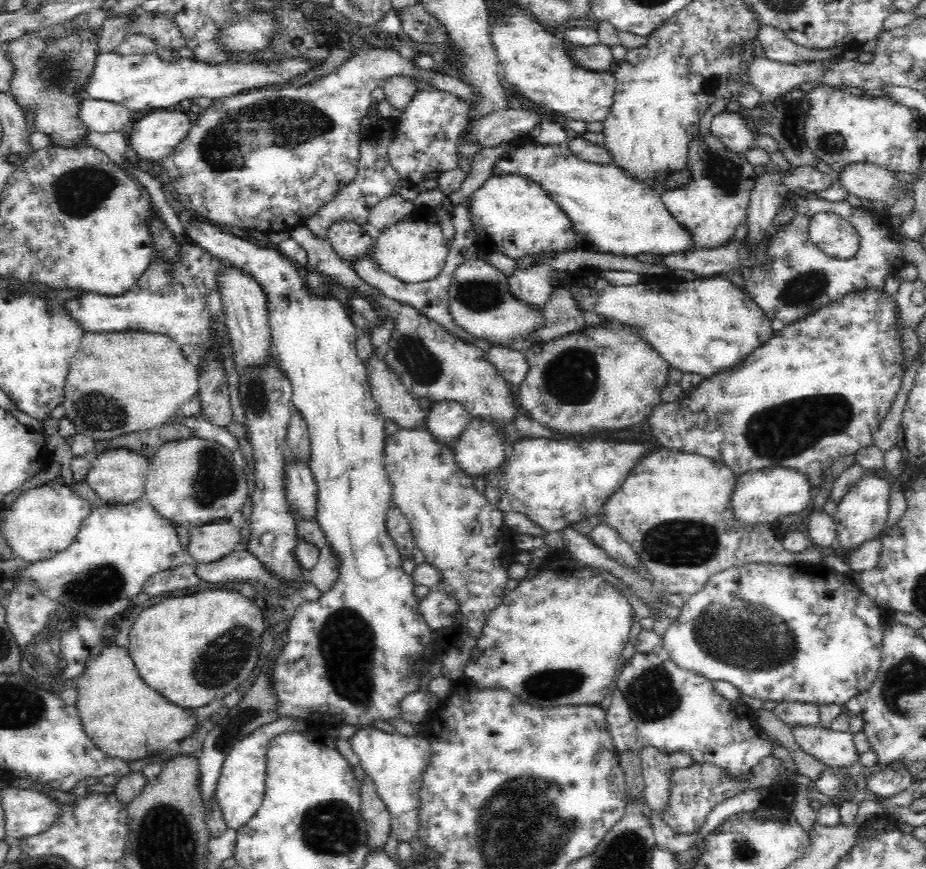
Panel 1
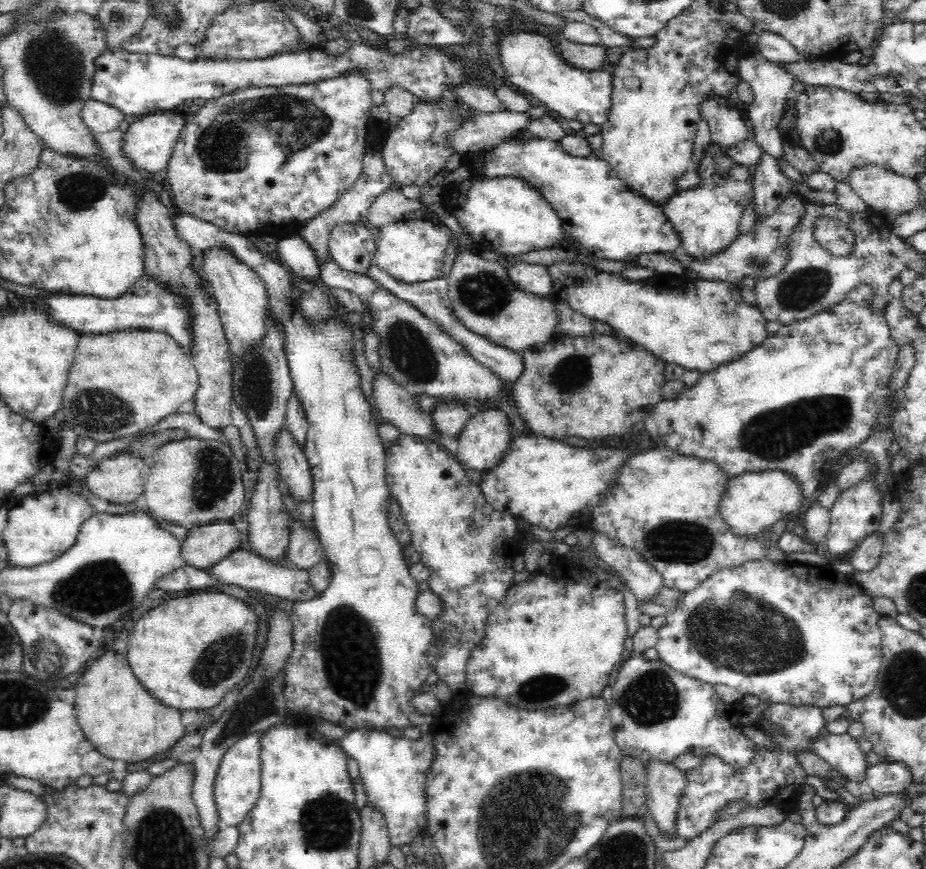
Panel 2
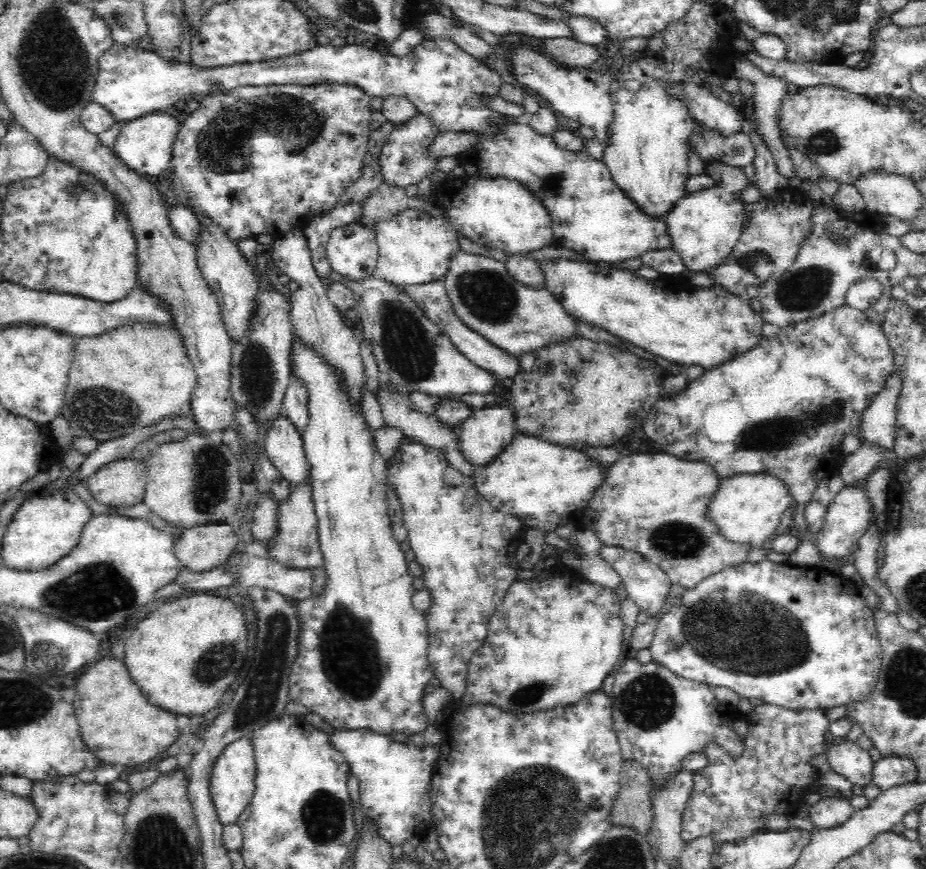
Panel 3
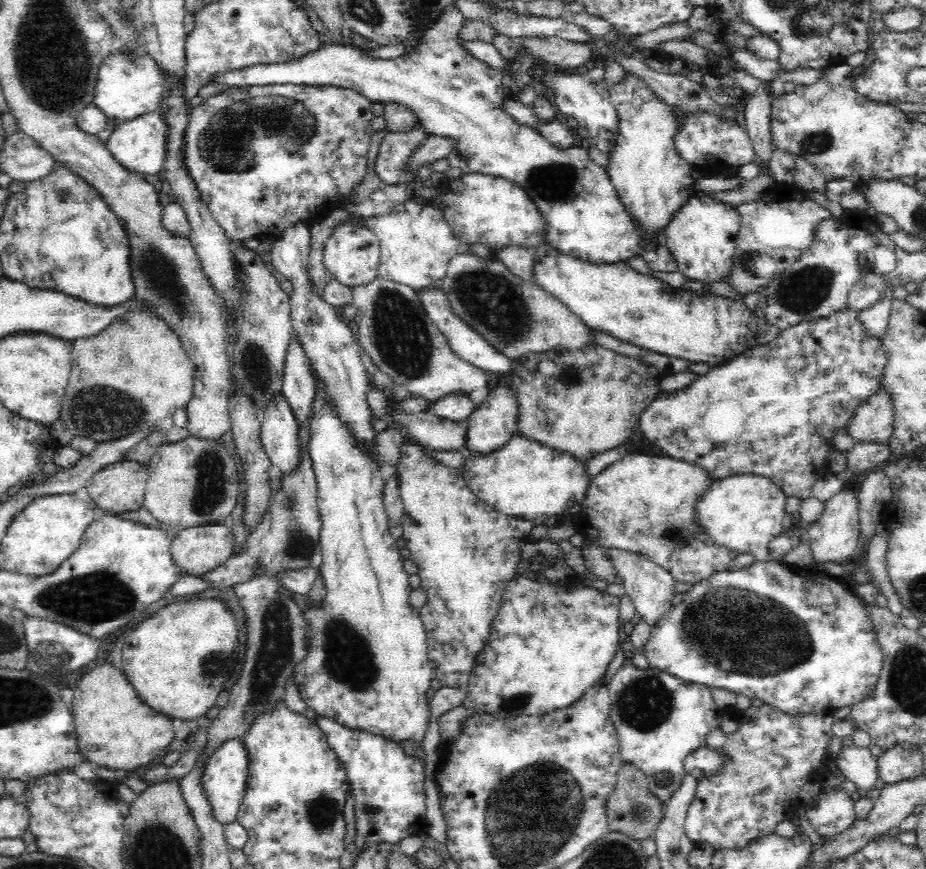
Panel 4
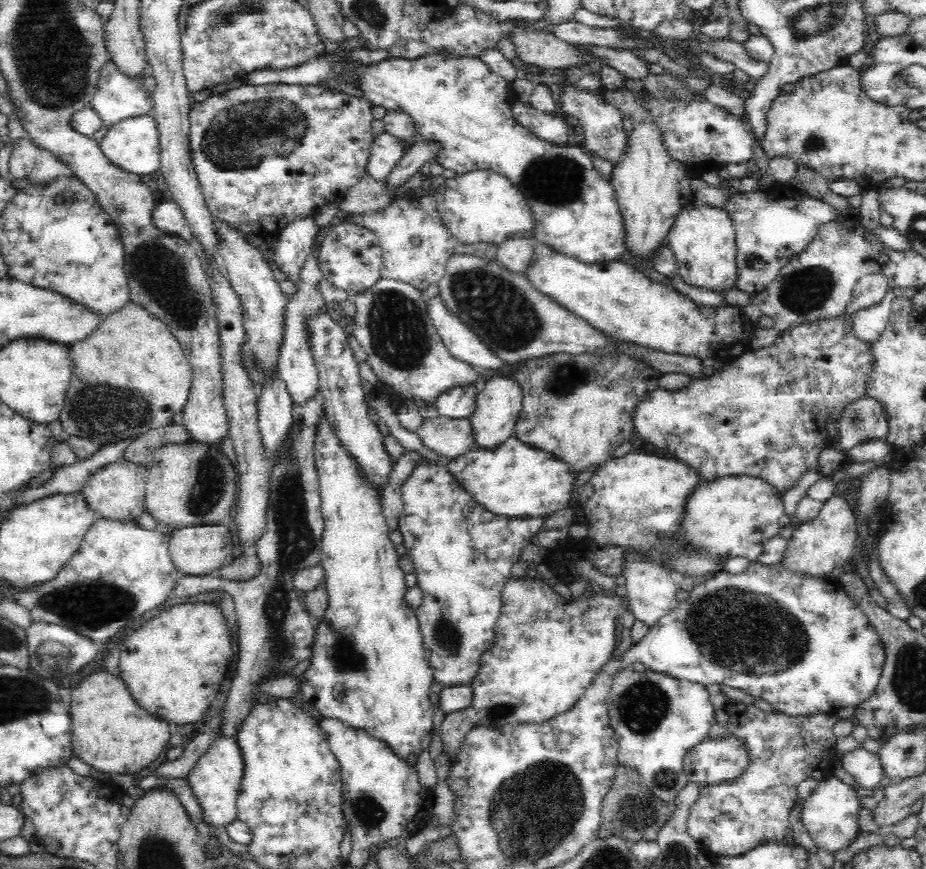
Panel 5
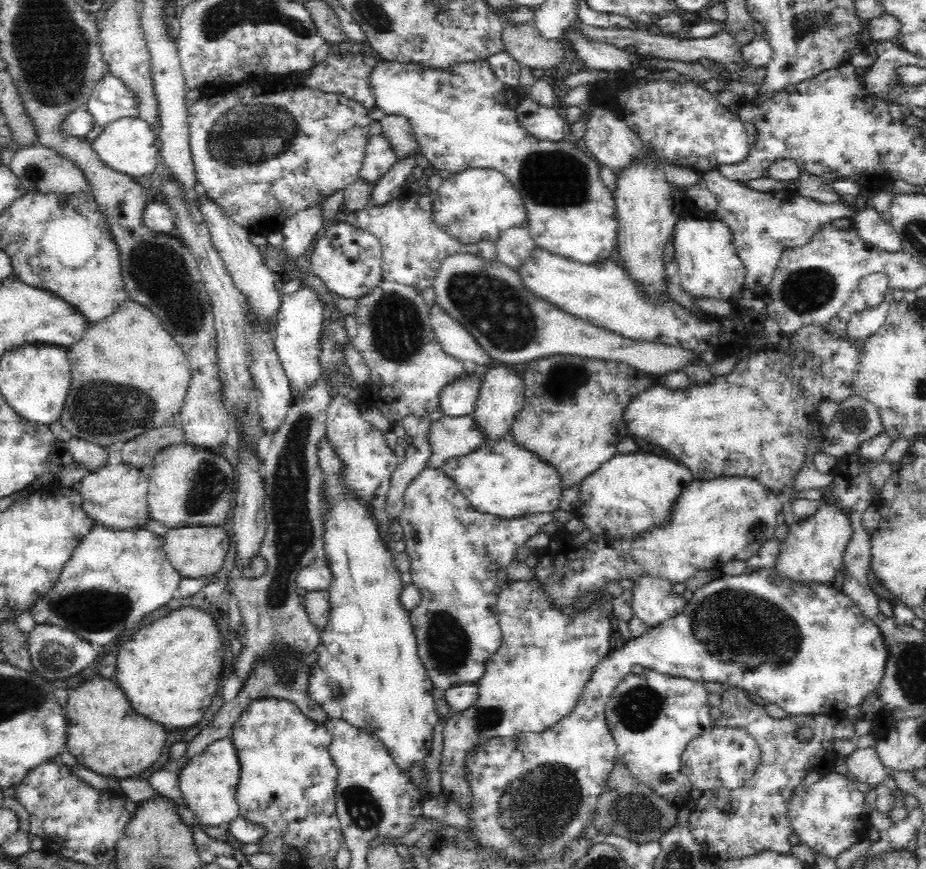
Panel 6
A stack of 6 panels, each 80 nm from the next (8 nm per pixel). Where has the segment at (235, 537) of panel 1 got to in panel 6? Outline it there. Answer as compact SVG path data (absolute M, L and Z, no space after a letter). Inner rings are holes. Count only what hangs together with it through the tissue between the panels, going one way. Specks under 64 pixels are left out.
M225 526L170 528L161 539L168 562L170 562L178 574L186 578L214 576L222 567L230 543L228 530Z

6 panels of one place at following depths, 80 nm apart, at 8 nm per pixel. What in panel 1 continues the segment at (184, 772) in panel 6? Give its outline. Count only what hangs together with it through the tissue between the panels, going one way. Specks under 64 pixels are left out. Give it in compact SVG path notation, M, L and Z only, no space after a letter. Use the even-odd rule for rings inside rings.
M284 716L284 718L276 720L276 723L260 727L259 730L248 734L226 754L224 766L221 768L220 778L215 789L215 801L221 810L226 826L239 829L244 823L248 822L249 818L252 818L252 815L260 806L262 798L264 798L268 740L282 734L282 732L302 732L306 727L307 724L304 719Z

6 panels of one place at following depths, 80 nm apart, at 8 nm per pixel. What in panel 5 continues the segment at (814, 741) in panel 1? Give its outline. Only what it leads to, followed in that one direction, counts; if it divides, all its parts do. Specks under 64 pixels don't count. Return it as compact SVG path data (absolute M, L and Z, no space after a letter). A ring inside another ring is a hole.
M861 746L843 756L842 766L854 777L857 785L866 790L874 789L886 775L877 754L872 754Z

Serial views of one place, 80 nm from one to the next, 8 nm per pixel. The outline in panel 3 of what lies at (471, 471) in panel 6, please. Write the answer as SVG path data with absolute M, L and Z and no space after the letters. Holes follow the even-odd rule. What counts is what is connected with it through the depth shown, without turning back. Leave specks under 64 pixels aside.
M516 432L512 442L504 447L500 454L481 465L474 465L472 470L472 482L476 492L487 500L496 511L504 512L518 518L525 525L537 526L550 531L556 525L556 520L566 514L572 514L578 507L587 506L588 499L593 495L593 490L603 479L606 467L596 463L584 452L570 448L562 448L557 444L546 442L541 438L523 435Z

